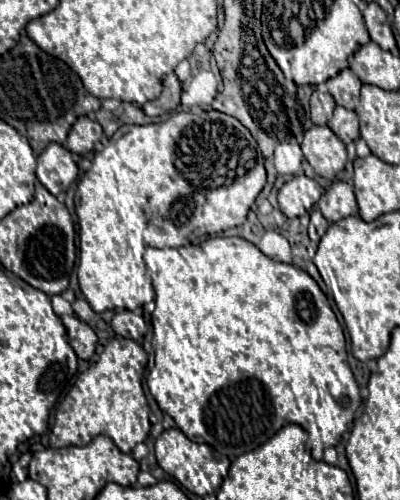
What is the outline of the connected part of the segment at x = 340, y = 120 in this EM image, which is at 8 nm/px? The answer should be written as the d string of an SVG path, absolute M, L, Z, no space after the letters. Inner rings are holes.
M336 107L334 109L334 117L328 121L328 127L346 145L352 143L352 141L356 141L360 137L360 133L358 133L358 115L352 109Z

